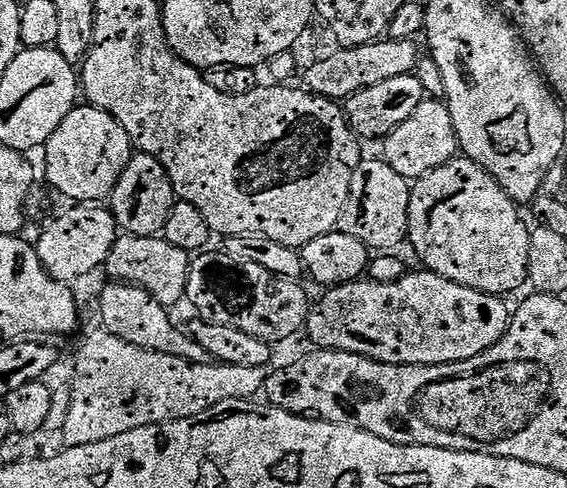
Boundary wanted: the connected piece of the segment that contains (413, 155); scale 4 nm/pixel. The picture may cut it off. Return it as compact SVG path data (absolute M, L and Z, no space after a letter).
M425 102L404 125L395 129L387 137L388 155L386 160L398 174L409 182L416 182L419 176L428 176L448 164L456 156L456 148L461 147L458 124L452 121L453 109L444 102Z

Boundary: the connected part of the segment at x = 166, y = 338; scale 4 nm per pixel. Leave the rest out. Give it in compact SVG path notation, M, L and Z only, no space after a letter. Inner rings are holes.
M123 282L113 283L113 288L104 292L100 300L100 308L104 311L104 320L108 323L107 331L113 336L119 336L127 344L145 348L147 352L165 352L168 356L177 356L188 360L191 364L209 363L210 357L202 346L184 336L172 325L169 309L152 299L146 290Z

